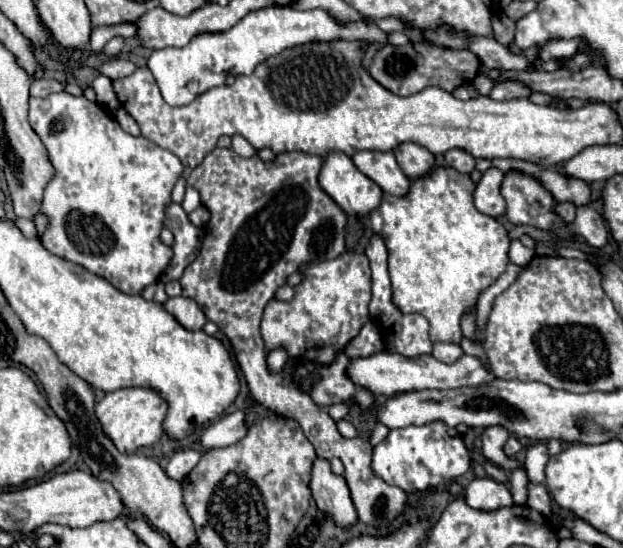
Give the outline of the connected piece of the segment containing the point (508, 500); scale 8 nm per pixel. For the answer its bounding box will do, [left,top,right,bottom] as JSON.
[465,478,514,512]

